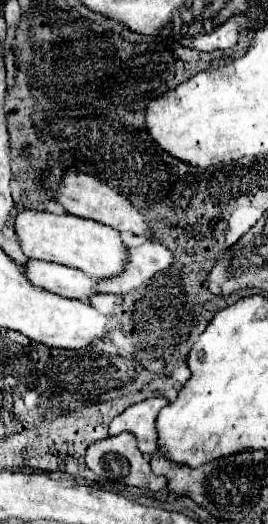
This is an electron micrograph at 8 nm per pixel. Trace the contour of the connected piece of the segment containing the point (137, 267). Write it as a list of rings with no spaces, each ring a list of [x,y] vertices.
[[[145,241],[139,247],[129,249],[127,269],[115,279],[99,281],[99,293],[117,293],[143,287],[155,273],[171,267],[175,255],[161,243]]]

